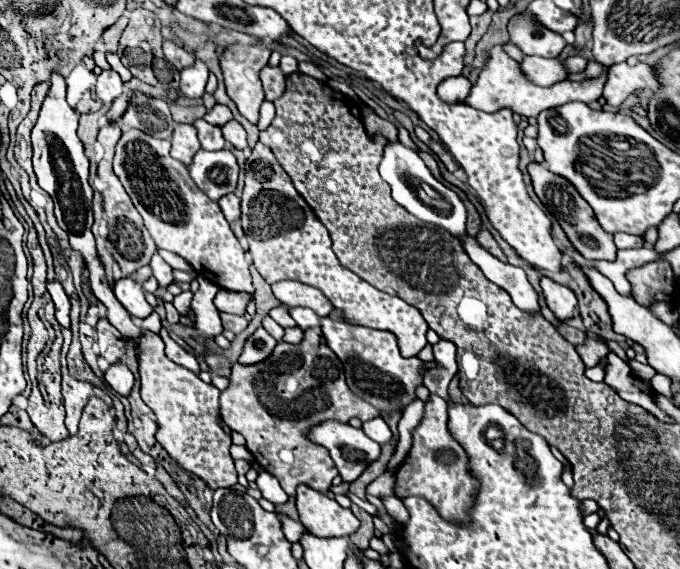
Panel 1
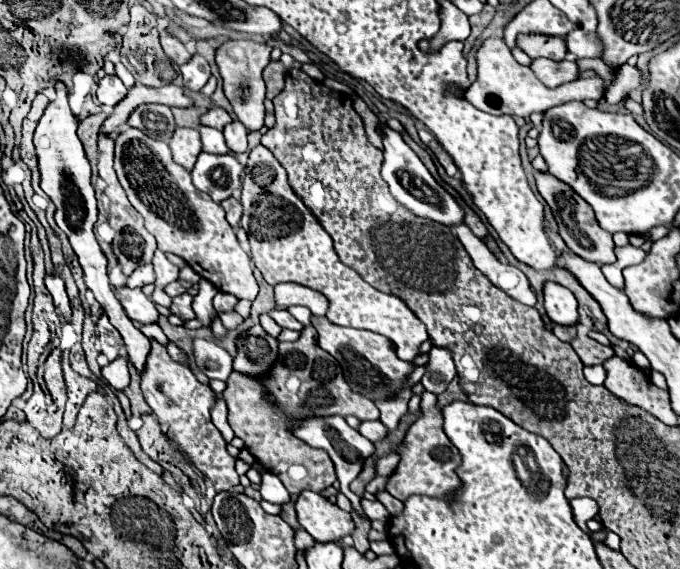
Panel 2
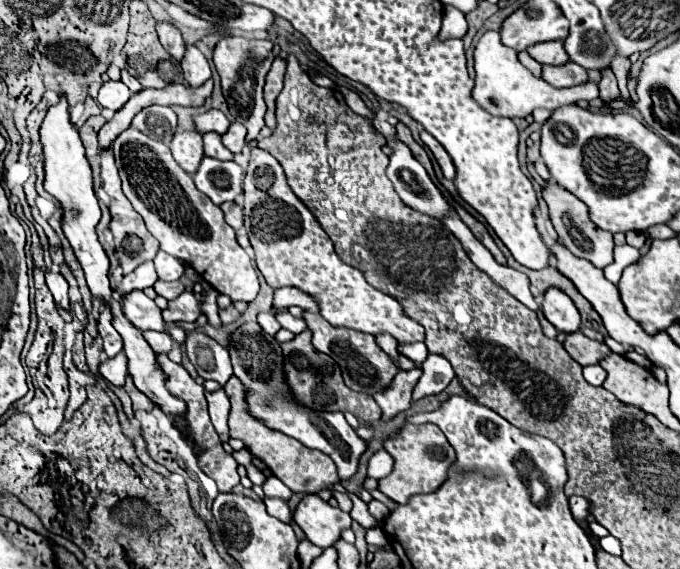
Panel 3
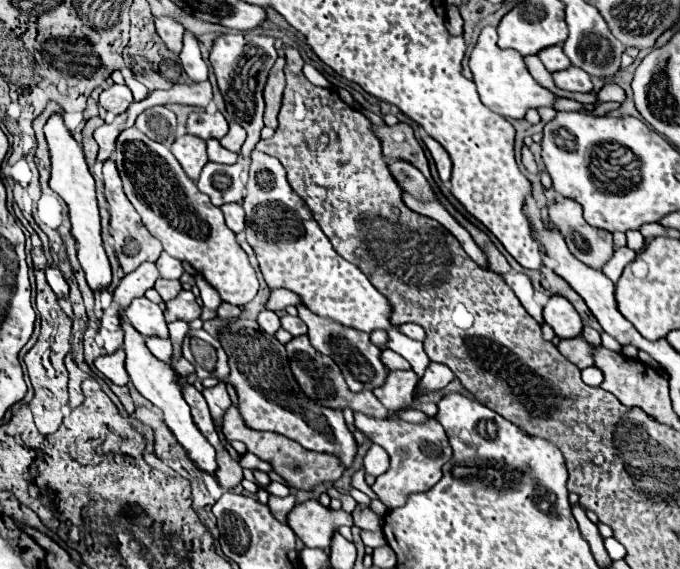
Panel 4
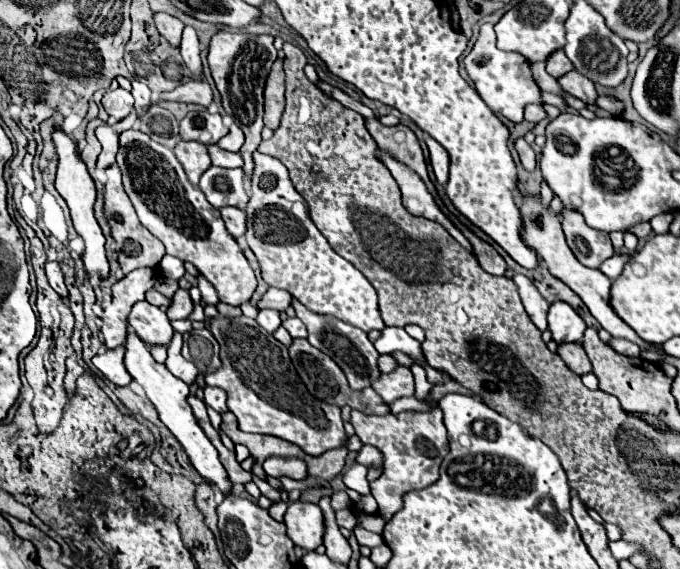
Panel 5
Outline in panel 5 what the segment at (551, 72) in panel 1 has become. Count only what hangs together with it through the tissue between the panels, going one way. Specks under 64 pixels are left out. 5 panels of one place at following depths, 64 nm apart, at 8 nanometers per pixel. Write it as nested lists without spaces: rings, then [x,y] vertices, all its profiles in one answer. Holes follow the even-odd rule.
[[[576,70],[558,78],[558,84],[564,88],[564,92],[580,98],[584,104],[596,104],[598,94],[596,94],[594,84],[590,80],[586,80],[586,76],[580,76]]]

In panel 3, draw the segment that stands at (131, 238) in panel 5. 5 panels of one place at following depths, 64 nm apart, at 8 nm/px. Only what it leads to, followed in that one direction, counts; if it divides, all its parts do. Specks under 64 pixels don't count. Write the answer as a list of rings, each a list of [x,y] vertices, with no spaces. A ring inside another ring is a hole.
[[[102,150],[102,182],[104,182],[104,190],[110,196],[110,214],[112,214],[112,222],[110,222],[110,230],[114,234],[114,244],[116,244],[116,256],[120,260],[120,266],[124,270],[124,274],[130,274],[132,270],[136,270],[138,264],[146,262],[146,260],[154,260],[158,248],[158,240],[146,230],[142,216],[132,208],[130,200],[124,196],[122,188],[120,188],[120,178],[118,178],[118,168],[114,166],[114,156],[110,150]]]

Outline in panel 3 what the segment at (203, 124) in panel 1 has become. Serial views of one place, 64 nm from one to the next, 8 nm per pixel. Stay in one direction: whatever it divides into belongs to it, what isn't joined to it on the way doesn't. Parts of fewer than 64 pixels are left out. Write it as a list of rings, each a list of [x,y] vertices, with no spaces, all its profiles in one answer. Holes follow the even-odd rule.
[[[208,132],[204,136],[204,152],[206,152],[206,156],[216,158],[216,160],[232,160],[234,158],[234,154],[222,144],[222,138],[214,132]]]

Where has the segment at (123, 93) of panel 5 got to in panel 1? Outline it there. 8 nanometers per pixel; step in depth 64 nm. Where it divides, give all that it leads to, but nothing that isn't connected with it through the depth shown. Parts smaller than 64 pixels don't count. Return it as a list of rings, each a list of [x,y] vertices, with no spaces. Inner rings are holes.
[[[104,70],[96,82],[96,94],[102,102],[112,102],[124,92],[124,82],[114,70]]]

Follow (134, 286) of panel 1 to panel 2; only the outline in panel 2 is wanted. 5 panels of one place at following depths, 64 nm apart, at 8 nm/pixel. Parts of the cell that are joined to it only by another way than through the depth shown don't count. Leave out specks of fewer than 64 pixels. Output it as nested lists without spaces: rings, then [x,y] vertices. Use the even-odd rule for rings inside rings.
[[[122,286],[118,290],[118,300],[124,306],[128,318],[138,324],[154,324],[160,318],[156,304],[140,288]]]

